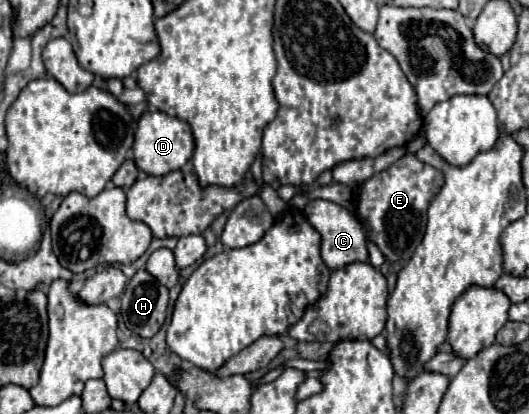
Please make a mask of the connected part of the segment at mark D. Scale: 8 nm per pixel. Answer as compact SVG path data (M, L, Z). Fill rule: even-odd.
M150 110L150 112L144 112L142 118L138 120L132 150L134 150L134 162L136 162L138 170L146 172L148 176L164 176L172 170L180 170L192 158L194 138L192 138L190 126L186 122L172 118L164 112Z

